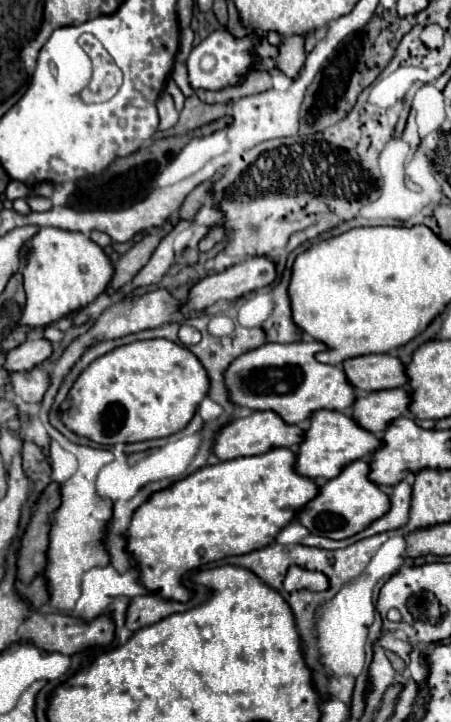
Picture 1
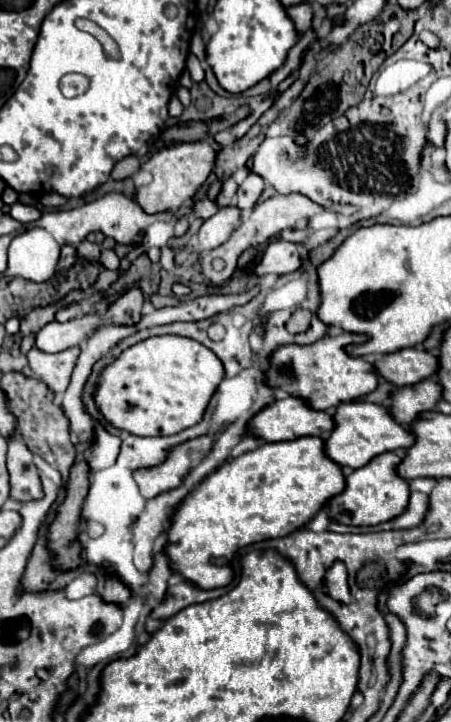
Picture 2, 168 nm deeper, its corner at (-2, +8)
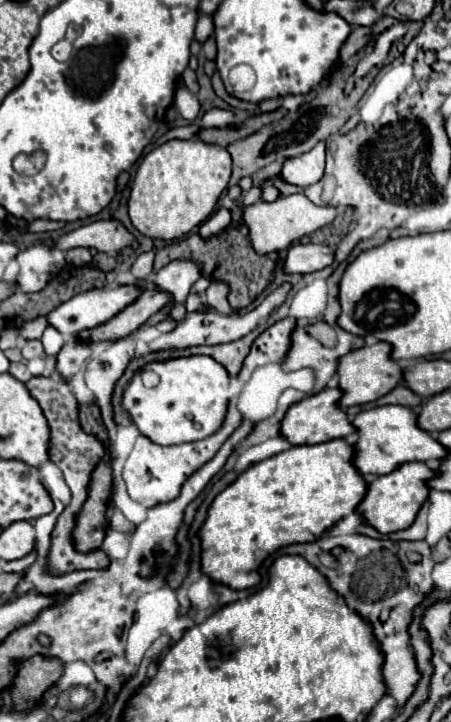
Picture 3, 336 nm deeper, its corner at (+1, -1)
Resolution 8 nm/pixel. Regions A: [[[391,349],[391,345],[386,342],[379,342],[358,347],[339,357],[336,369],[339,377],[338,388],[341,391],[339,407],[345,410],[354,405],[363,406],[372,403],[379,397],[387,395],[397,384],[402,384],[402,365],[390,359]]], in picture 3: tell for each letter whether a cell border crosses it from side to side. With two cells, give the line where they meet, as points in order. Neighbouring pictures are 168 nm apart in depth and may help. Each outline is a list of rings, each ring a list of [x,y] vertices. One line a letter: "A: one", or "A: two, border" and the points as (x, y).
A: one

